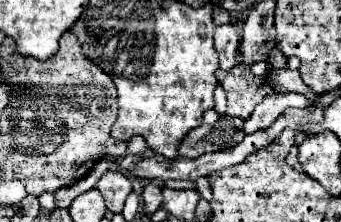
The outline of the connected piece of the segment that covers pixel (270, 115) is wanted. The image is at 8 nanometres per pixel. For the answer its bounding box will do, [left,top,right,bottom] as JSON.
[244,94,314,134]

